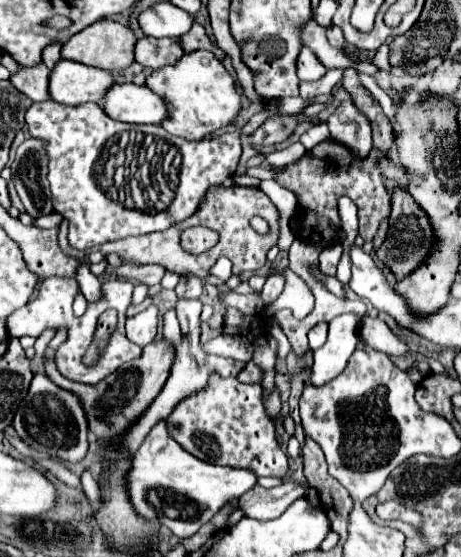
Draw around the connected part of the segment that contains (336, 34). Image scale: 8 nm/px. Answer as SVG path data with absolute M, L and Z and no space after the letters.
M331 24L328 27L326 35L329 43L337 49L341 49L345 44L345 38L342 30L335 25Z

